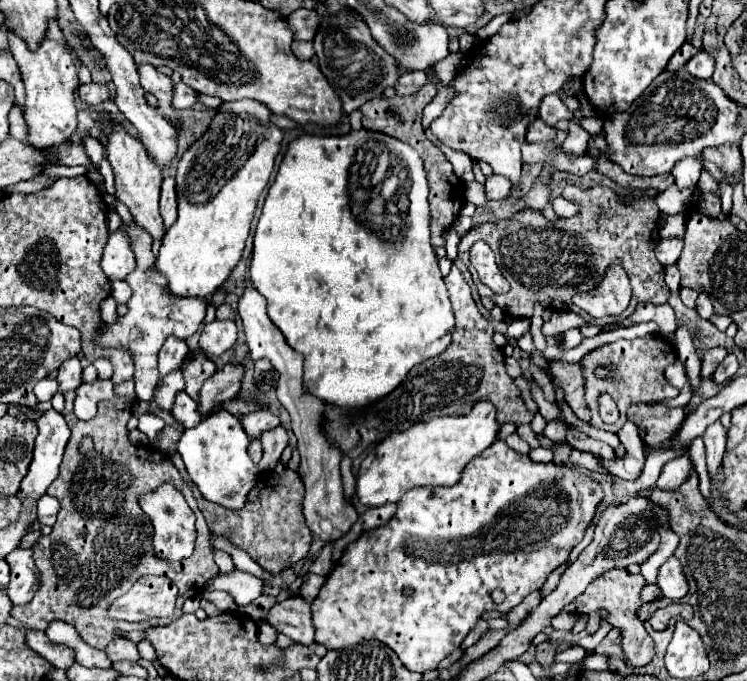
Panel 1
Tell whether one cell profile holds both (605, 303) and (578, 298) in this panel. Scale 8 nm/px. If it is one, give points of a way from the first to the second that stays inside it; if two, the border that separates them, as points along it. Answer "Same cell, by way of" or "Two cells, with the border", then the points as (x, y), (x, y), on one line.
Same cell, by way of (590, 302)

